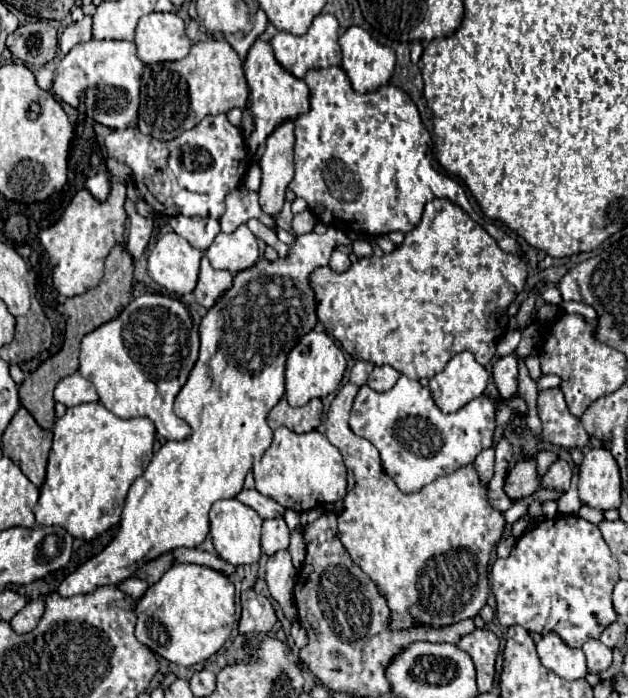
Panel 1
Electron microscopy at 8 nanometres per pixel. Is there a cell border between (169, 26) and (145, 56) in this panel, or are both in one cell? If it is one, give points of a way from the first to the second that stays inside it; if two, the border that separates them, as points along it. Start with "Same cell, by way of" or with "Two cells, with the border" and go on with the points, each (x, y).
Same cell, by way of (157, 43)

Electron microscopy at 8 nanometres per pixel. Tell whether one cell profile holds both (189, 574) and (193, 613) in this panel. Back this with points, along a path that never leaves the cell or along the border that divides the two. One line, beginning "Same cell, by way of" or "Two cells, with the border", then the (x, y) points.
Same cell, by way of (186, 595)

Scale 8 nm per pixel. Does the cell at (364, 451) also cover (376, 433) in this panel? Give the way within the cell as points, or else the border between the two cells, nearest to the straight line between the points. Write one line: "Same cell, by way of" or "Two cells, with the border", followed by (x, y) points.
Two cells, with the border (360, 386), (359, 393), (357, 393), (353, 408), (351, 409), (349, 427), (355, 435), (367, 439), (377, 448), (383, 471), (391, 477), (402, 491)

